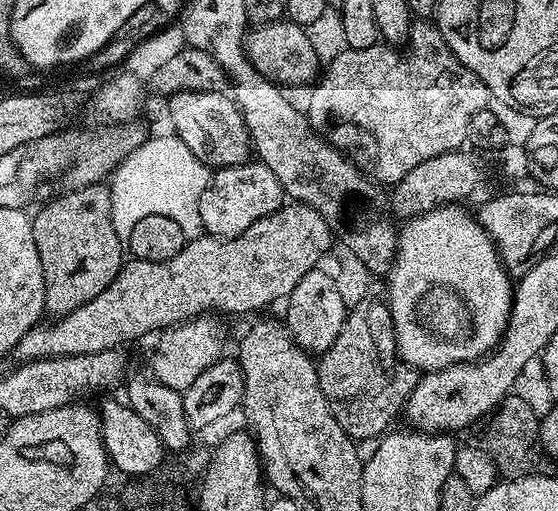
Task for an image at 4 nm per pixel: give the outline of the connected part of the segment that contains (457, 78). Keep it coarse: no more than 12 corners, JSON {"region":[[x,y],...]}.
{"region":[[431,21],[343,49],[305,106],[379,185],[493,99]]}

